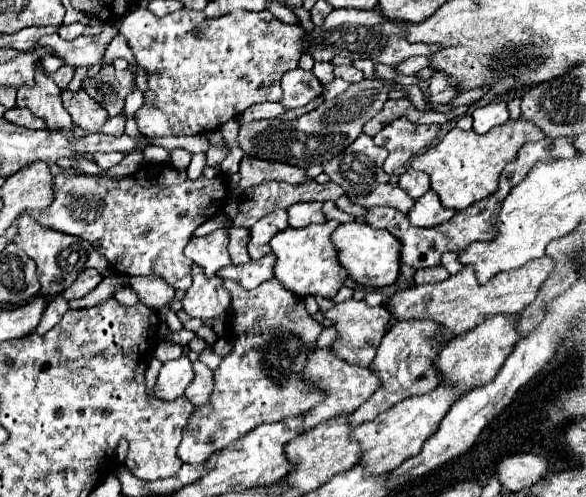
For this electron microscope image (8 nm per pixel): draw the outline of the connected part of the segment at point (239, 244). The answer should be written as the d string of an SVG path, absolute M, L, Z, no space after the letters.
M231 227L231 229L227 229L227 233L229 233L229 255L231 255L231 261L233 261L235 265L247 263L247 261L249 261L249 255L247 255L249 229Z

